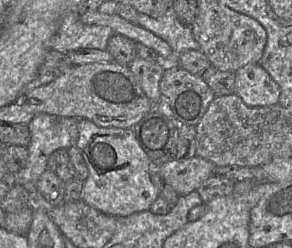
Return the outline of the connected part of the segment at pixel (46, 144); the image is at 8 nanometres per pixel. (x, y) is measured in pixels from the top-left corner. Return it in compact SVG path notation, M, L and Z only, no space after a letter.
M38 113L28 124L30 143L26 165L18 171L16 179L29 193L29 206L49 211L53 206L37 191L36 183L47 170L50 155L58 149L68 150L72 146L71 137L61 122L61 118L47 113Z

